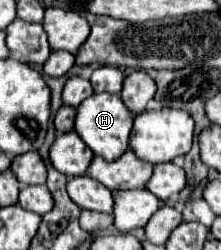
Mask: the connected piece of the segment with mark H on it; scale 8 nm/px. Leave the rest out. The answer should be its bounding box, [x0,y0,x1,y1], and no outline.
[75,94,131,160]

